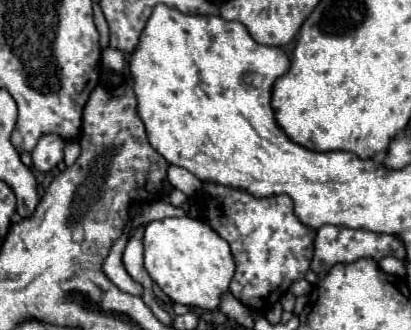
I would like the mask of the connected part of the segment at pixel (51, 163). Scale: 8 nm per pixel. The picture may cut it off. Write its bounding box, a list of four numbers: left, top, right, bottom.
[31,134,65,172]

